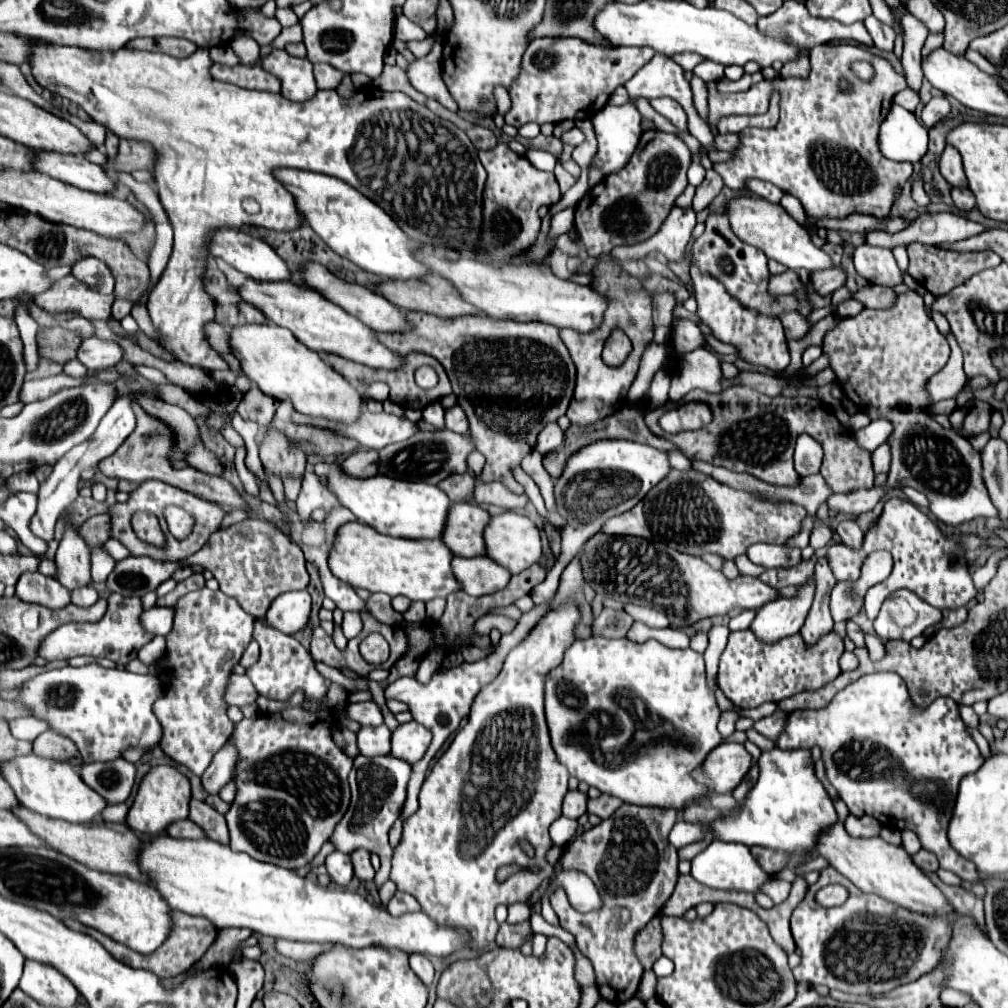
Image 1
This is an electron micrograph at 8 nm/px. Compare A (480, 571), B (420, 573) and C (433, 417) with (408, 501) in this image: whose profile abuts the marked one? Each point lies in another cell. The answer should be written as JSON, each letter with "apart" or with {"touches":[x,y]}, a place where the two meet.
{"A":"apart","B":{"touches":[395,536]},"C":"apart"}

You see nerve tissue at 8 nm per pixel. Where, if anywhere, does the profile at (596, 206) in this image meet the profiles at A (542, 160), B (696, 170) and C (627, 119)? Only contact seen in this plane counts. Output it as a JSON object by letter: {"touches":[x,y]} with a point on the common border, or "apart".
{"A":"apart","B":{"touches":[686,172]},"C":{"touches":[629,158]}}

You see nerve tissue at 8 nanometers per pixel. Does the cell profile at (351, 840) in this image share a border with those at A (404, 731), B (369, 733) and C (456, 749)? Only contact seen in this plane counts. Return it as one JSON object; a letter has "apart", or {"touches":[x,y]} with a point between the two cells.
{"A":{"touches":[400,758]},"B":{"touches":[373,756]},"C":{"touches":[391,863]}}

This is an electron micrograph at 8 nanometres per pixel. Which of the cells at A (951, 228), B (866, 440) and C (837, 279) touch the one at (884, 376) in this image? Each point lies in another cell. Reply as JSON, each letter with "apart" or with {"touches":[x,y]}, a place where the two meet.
{"A":"apart","B":{"touches":[887,421]},"C":"apart"}

